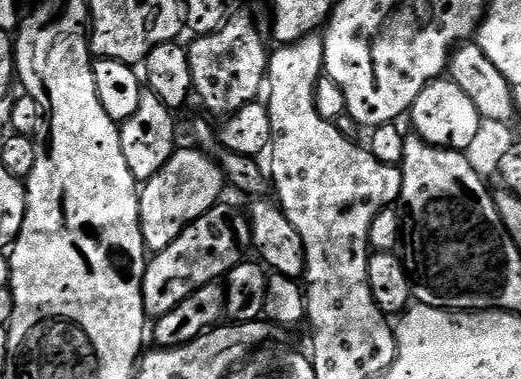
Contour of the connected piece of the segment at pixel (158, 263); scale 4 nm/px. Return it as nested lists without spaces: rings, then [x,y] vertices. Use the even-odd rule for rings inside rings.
[[[219,202],[207,214],[203,214],[194,224],[188,224],[181,236],[167,250],[156,253],[148,261],[145,270],[145,284],[142,286],[145,299],[146,313],[154,317],[167,314],[183,302],[183,298],[189,295],[200,284],[214,283],[218,278],[224,277],[226,272],[246,259],[246,252],[252,247],[250,238],[250,224],[248,219],[240,212]],[[181,276],[189,276],[184,280]],[[201,276],[201,277],[197,277]]]

